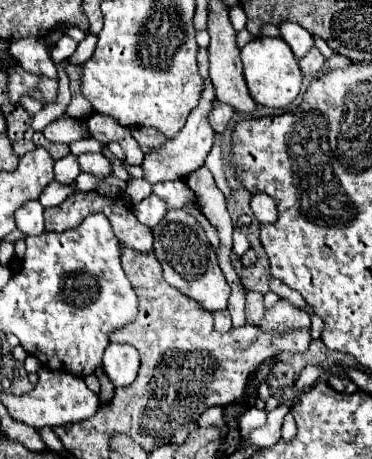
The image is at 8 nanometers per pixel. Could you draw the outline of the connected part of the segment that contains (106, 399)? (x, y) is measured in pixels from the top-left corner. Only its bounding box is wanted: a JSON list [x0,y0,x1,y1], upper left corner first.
[95,367,115,404]

